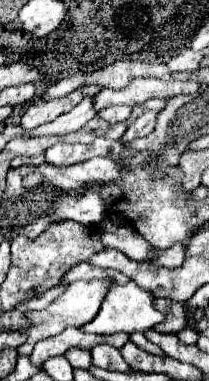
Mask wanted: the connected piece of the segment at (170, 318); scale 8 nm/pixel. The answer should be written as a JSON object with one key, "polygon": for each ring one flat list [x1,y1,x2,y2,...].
{"polygon":[[171,302,171,306,167,308,165,322,161,322,161,326,155,326,155,330,163,332,163,334,179,334,185,326,187,326,187,318,185,318,183,304]]}

